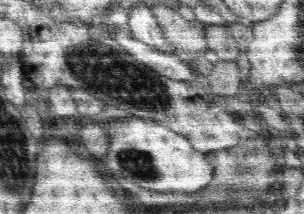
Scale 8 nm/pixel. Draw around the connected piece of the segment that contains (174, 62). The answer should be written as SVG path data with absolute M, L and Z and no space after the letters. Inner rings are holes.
M117 28L114 40L119 42L119 45L129 52L136 60L148 64L150 68L160 72L162 76L174 78L174 80L194 80L197 76L190 68L191 66L178 60L178 56L174 54L166 54L156 50L156 47L146 46L140 40L132 37L126 28Z

